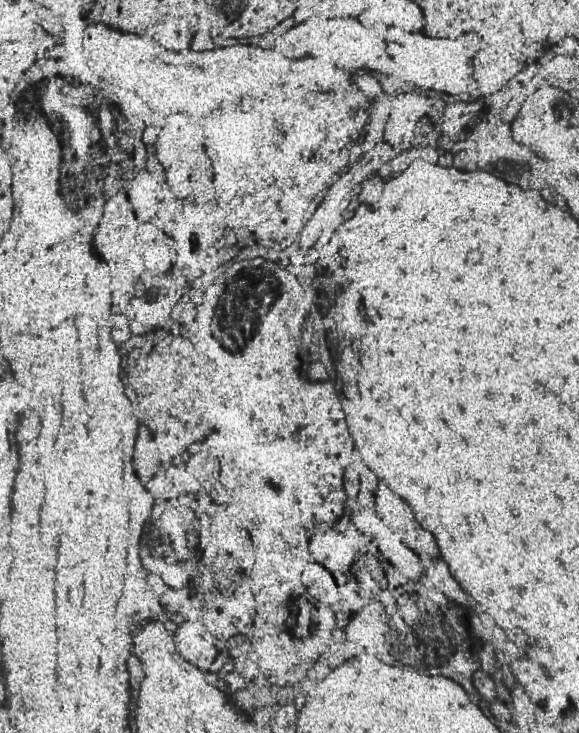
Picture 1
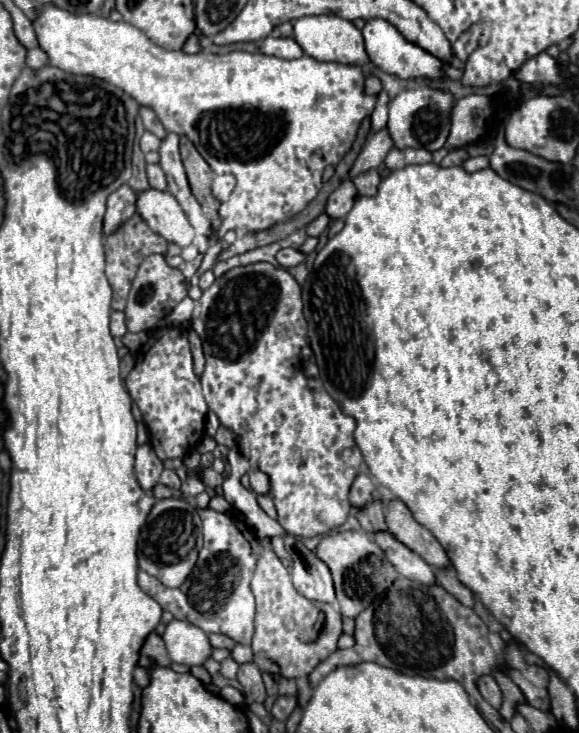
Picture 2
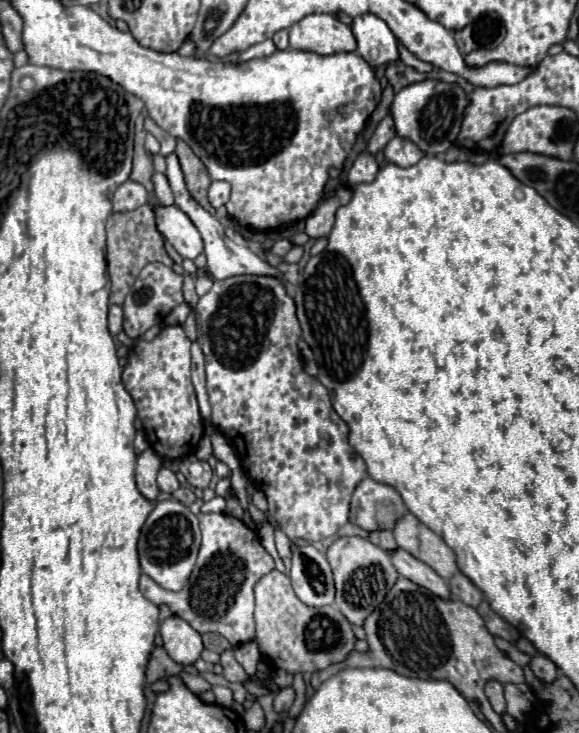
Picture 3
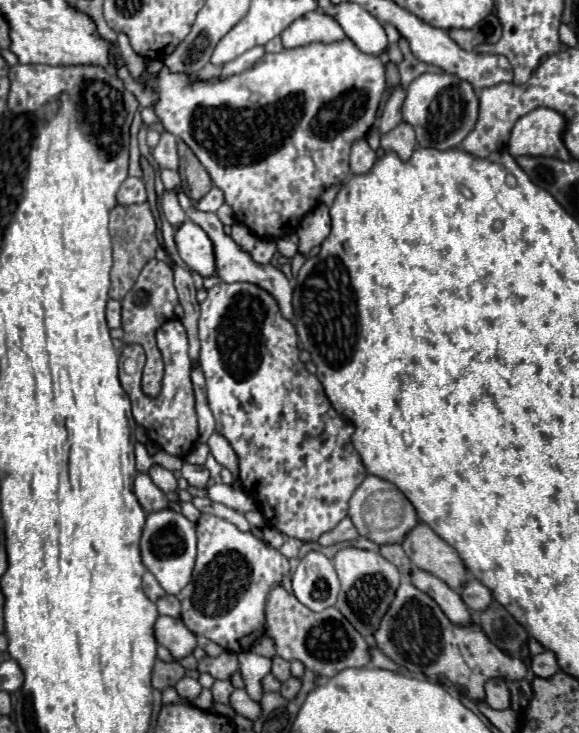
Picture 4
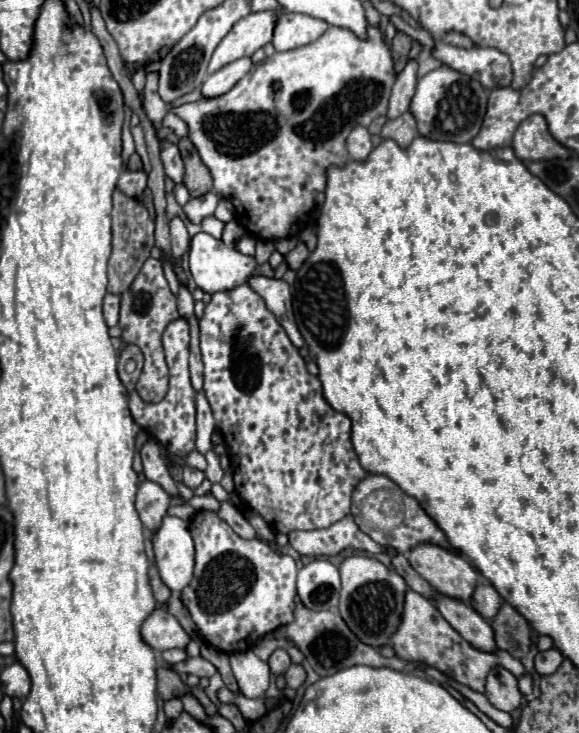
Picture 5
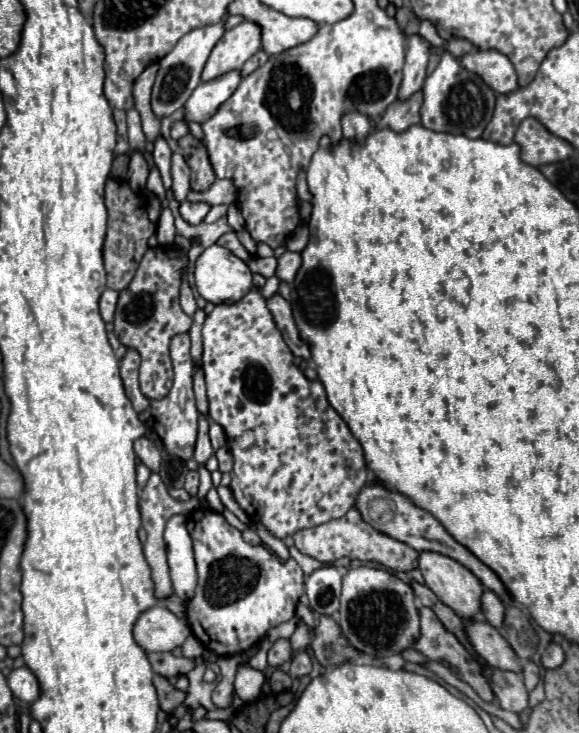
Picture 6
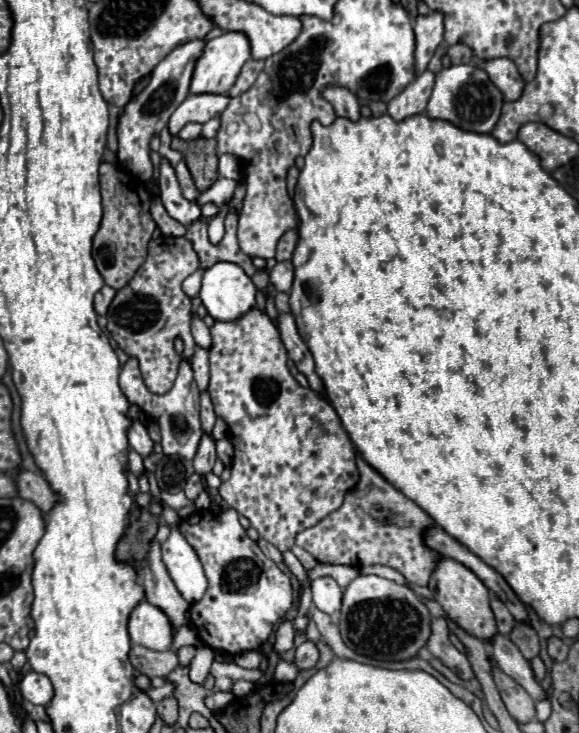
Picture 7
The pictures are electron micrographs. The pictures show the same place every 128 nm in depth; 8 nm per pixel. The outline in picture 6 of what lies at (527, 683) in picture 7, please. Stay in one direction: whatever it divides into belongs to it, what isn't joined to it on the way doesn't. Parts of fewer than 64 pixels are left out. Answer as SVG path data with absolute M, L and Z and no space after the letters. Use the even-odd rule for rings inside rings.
M470 620L466 626L468 640L476 648L476 652L492 666L500 670L510 672L522 672L522 666L518 664L518 656L512 650L512 646L502 638L502 634L492 628L484 620Z

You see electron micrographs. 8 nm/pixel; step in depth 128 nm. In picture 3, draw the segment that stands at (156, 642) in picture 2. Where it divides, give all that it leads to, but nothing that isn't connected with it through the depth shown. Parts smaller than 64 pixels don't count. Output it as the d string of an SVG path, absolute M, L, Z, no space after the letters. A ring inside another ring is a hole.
M154 648L150 662L148 662L148 670L146 670L146 680L148 684L154 684L156 680L162 678L170 678L170 676L178 676L182 672L190 672L190 666L182 666L178 662L174 662L164 648Z

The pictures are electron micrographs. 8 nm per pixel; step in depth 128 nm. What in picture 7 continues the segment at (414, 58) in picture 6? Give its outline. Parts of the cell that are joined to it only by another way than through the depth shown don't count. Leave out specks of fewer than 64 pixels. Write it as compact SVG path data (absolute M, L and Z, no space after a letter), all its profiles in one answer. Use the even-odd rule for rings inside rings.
M432 10L430 14L418 14L414 18L414 32L416 32L416 72L424 72L432 54L436 52L438 44L444 36L444 14Z

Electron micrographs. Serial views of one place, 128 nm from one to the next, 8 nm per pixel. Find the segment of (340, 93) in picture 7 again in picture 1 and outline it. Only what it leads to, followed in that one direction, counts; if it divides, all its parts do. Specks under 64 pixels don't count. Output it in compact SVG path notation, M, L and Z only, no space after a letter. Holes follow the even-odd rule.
M378 176L368 178L366 182L362 182L362 192L358 196L360 204L364 204L364 206L378 206L380 192L384 190L384 184L386 184L386 180L382 180Z

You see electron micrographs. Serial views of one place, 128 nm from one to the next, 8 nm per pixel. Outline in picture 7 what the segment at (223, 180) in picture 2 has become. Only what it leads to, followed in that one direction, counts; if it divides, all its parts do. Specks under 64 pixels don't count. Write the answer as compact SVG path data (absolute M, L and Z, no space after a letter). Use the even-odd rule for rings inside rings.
M162 160L162 166L160 166L160 200L166 208L166 212L178 220L180 224L188 226L192 224L194 220L200 218L200 206L198 204L192 204L188 202L180 192L178 192L178 180L176 180L176 174L174 174L174 168L170 166L168 160Z

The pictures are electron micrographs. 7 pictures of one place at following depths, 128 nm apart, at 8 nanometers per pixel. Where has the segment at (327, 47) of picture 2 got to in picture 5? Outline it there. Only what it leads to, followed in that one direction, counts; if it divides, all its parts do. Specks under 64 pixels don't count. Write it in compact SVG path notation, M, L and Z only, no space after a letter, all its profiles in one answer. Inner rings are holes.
M282 12L274 26L272 44L276 52L292 50L320 38L326 32L326 28L328 24L324 24L324 20L312 20L310 16Z

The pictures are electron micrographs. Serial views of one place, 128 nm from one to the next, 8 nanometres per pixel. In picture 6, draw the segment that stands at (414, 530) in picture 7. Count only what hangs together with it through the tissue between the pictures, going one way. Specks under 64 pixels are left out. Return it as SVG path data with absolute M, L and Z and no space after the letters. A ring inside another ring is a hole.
M350 508L338 520L330 520L326 524L296 532L294 534L294 544L302 554L312 556L312 558L316 558L320 562L334 562L334 560L338 560L342 556L348 556L352 560L380 564L380 566L390 568L394 572L410 572L410 570L418 568L418 556L420 556L418 550L406 546L404 542L398 542L398 540L374 530L370 524L366 524L362 520L362 516L360 516L360 512L356 508Z

